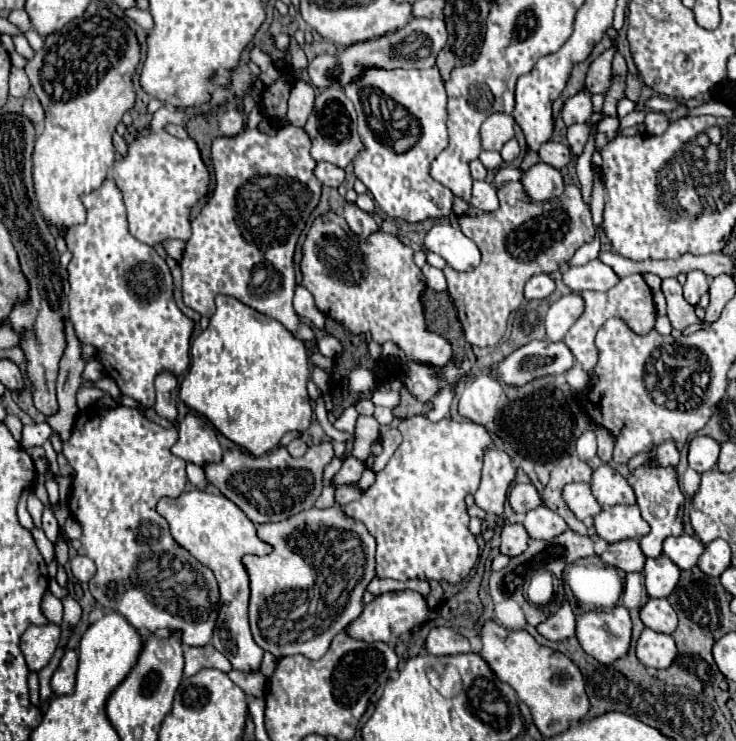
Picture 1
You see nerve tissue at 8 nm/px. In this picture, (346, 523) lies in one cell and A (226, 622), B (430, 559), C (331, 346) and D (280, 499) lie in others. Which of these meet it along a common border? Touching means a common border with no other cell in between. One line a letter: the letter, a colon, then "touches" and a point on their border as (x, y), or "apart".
A: touches (248, 583)
B: touches (367, 532)
C: apart
D: touches (286, 518)

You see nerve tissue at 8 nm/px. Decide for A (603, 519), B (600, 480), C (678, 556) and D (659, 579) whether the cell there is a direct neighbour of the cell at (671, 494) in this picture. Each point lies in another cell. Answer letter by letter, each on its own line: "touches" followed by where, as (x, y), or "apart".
A: touches (643, 520)
B: touches (632, 488)
C: touches (666, 538)
D: touches (655, 557)

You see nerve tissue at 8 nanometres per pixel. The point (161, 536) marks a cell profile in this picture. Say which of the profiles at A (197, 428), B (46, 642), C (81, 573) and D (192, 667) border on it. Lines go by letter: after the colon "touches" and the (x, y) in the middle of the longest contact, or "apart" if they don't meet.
A: touches (174, 444)
B: apart
C: touches (91, 560)
D: touches (196, 646)

